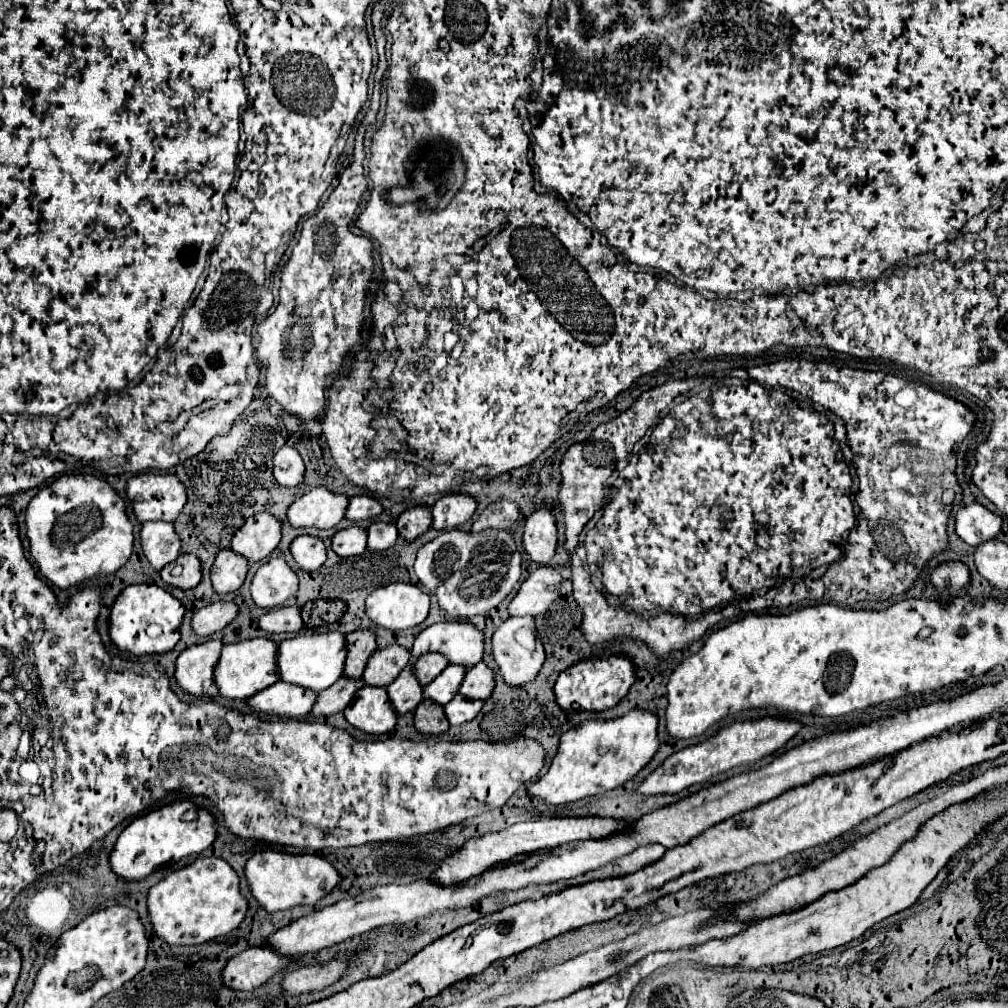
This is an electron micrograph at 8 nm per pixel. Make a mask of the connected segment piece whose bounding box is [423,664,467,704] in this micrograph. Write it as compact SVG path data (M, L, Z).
M449 664L429 686L425 686L423 696L437 700L439 704L447 704L459 692L459 686L465 678L465 672L467 672L467 666Z

